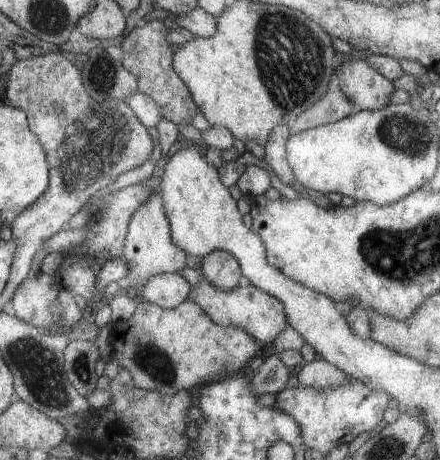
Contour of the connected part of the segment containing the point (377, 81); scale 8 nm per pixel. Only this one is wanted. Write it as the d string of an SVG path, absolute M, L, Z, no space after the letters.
M363 60L340 63L335 86L348 98L356 111L379 110L392 95L392 81L372 71Z

